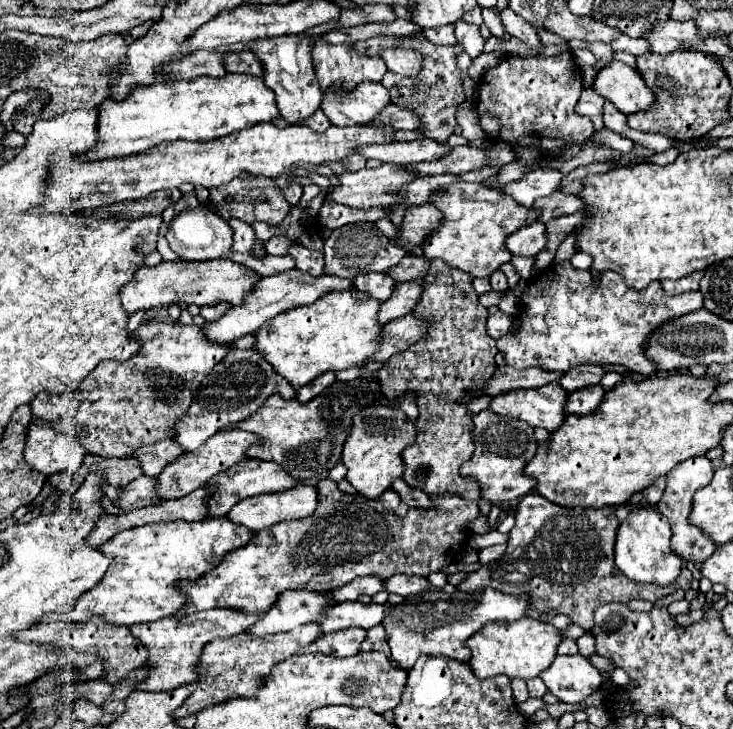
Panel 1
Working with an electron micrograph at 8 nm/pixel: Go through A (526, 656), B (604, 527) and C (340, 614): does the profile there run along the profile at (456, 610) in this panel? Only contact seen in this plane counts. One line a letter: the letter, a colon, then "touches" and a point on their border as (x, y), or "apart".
A: touches (481, 628)
B: touches (498, 591)
C: touches (384, 614)

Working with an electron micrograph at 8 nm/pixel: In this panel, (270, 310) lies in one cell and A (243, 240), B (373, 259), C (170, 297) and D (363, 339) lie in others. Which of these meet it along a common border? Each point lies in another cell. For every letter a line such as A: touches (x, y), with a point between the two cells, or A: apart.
A: apart
B: touches (337, 276)
C: touches (246, 293)
D: touches (301, 305)

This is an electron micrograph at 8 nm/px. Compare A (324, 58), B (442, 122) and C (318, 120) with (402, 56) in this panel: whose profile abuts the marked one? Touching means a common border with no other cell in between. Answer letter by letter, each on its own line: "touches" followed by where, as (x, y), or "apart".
A: touches (385, 61)
B: touches (419, 70)
C: apart

